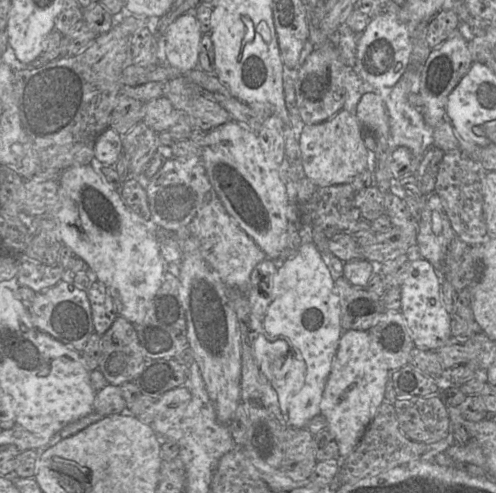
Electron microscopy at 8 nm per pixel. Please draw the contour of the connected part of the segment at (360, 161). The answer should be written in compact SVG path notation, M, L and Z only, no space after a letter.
M341 109L332 118L305 125L299 138L300 158L306 178L319 186L332 186L352 181L367 167L367 151L362 126L356 114Z

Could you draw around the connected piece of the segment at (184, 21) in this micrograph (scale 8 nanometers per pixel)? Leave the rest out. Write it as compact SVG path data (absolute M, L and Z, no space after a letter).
M193 13L179 16L165 32L165 54L173 70L186 72L199 64L200 40L202 35L197 18Z

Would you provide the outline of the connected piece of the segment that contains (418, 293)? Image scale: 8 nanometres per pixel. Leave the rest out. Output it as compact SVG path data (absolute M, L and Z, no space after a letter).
M418 254L412 256L401 284L401 312L407 322L414 345L423 350L438 350L452 337L451 314L442 296L442 277L434 266Z

